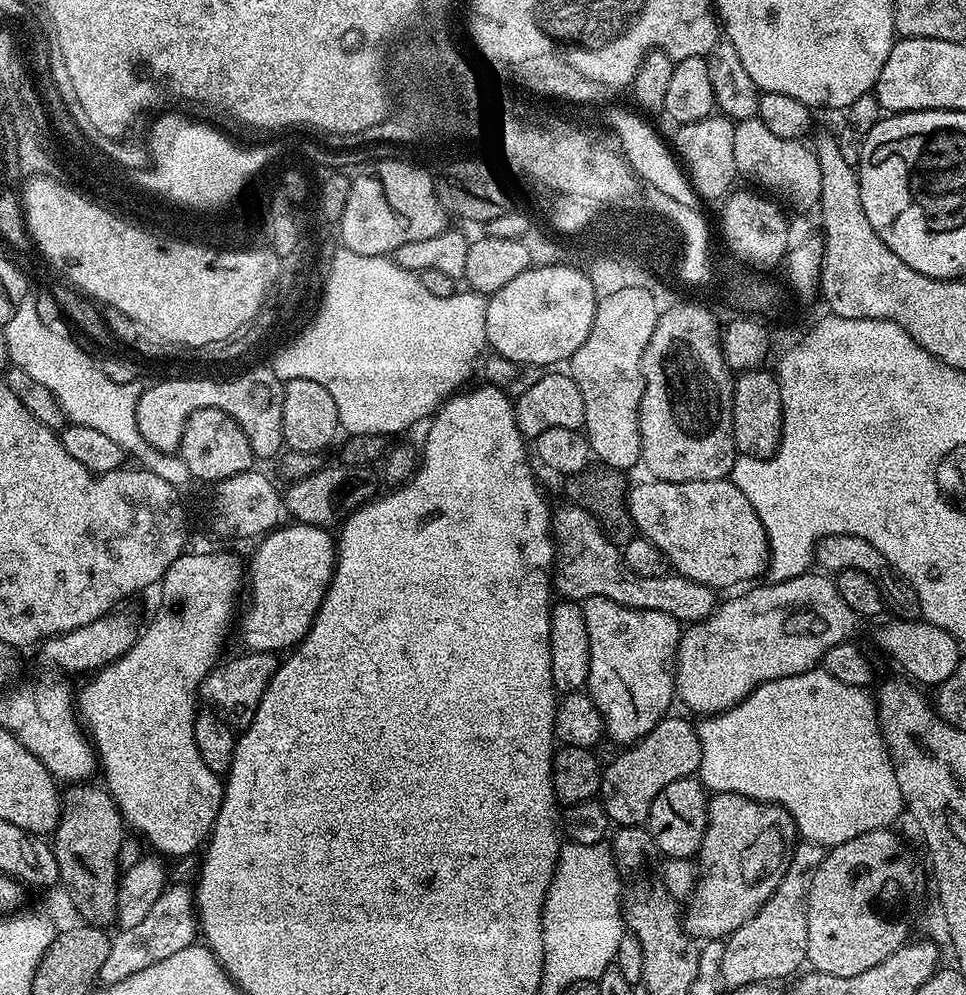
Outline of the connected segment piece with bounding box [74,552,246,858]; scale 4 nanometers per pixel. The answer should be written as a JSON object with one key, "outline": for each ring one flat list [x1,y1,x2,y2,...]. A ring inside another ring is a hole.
{"outline":[[234,553,188,555,181,554,160,581,160,609,153,614,148,629,137,635,134,646,125,656,99,669,74,700,78,719,98,757,99,771,104,771,103,783,124,817,125,825,142,838,153,853,164,858,188,856,211,837,224,797,221,777,212,772,198,754,194,722,198,715,200,683,221,659,224,639,234,628,232,611,236,608,236,595,239,592,241,595,246,584,245,561,240,561]]}

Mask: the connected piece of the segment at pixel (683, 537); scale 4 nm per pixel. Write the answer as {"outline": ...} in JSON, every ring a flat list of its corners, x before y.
{"outline":[[648,478,645,484,633,483,628,489,628,513,630,518,636,523,637,533,643,539,648,540,664,555,665,561,669,565,672,564,679,575,690,578,699,584,705,584,707,588,713,590,721,590,720,588,732,588,735,584,744,584,747,580,752,580,755,576,763,577,768,566,768,539,764,533,762,522,758,518,758,514,754,510,754,506,750,506,750,498,746,498,746,494,742,494,742,490,738,490,738,486,733,484,731,479,723,480,707,480,706,482,666,482,655,478]]}

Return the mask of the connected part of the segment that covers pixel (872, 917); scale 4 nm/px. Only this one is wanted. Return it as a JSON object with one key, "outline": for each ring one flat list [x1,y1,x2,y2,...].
{"outline":[[891,827,875,828,866,834,858,834,858,838,850,838,850,842,842,842,837,848,831,849,825,855,823,862,812,879,812,885,808,891,808,958,807,963,815,971,822,974,838,974,842,978,850,978,854,974,862,974,862,970,870,970,870,966,878,966,890,954,894,954,905,944,909,943,913,935,912,927,916,924,916,915,920,912,920,903,924,900,924,880,920,877,920,868,912,857,912,852,892,833]]}

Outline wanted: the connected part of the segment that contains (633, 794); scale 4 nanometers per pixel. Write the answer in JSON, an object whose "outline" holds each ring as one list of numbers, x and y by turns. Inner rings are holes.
{"outline":[[669,714,650,730,650,734,620,750,609,764,603,765,598,799,613,825,626,828,643,825,659,792,670,786,670,782,678,782,678,778,695,777,701,762,702,746,696,724]]}

